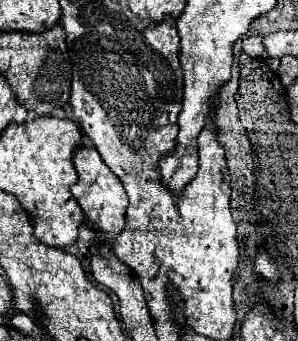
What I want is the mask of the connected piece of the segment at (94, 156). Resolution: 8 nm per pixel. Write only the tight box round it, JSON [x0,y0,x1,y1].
[70,147,128,243]

